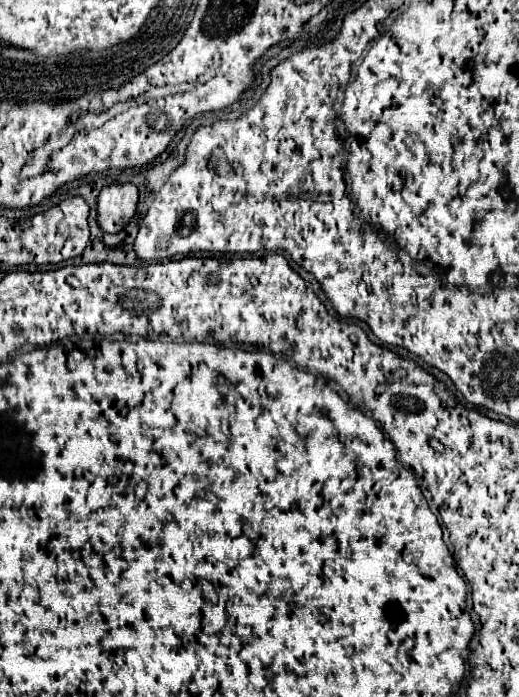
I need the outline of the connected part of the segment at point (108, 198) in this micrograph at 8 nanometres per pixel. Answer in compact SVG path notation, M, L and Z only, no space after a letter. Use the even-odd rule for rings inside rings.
M133 183L107 185L99 193L99 227L107 233L119 233L135 215L139 189Z

